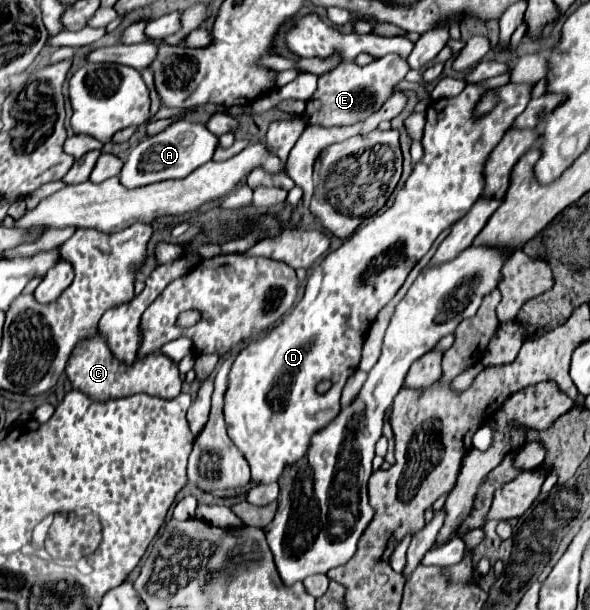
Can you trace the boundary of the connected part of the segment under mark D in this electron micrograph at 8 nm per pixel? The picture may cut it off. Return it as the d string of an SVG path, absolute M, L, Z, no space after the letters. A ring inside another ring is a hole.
M535 82L525 84L505 84L499 88L485 88L479 84L467 84L459 96L433 100L427 108L427 124L423 134L423 158L415 164L411 176L407 178L403 190L399 190L393 206L385 210L381 216L371 220L367 226L359 228L349 240L345 240L337 250L329 252L319 266L307 276L305 294L293 306L293 310L283 318L283 322L265 336L249 342L241 354L237 356L231 374L229 388L225 396L225 422L229 430L229 438L243 452L251 466L251 478L269 484L275 482L285 466L303 458L309 448L309 436L329 424L339 412L339 398L345 380L357 370L361 360L361 348L365 336L379 314L379 310L397 294L403 286L407 274L413 266L429 252L435 238L449 226L453 226L459 218L463 218L471 206L479 200L485 188L483 168L491 154L491 150L501 142L503 134L515 118L525 110L531 100ZM495 92L497 104L483 120L475 120L471 116L475 104L487 94ZM321 380L331 380L333 386L327 394L317 394L315 386Z

